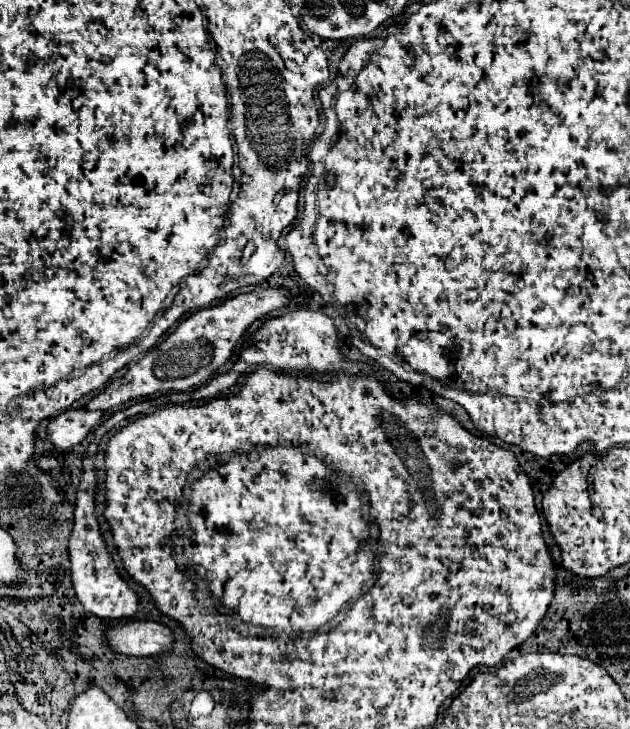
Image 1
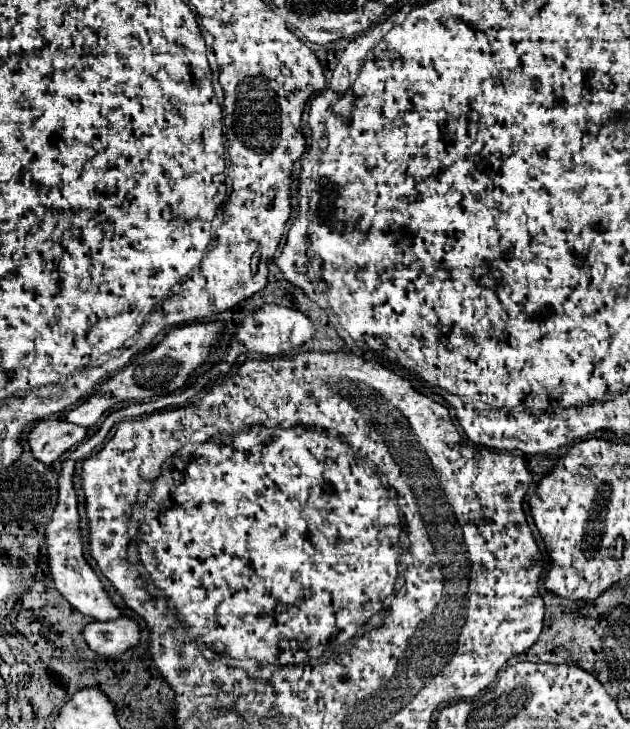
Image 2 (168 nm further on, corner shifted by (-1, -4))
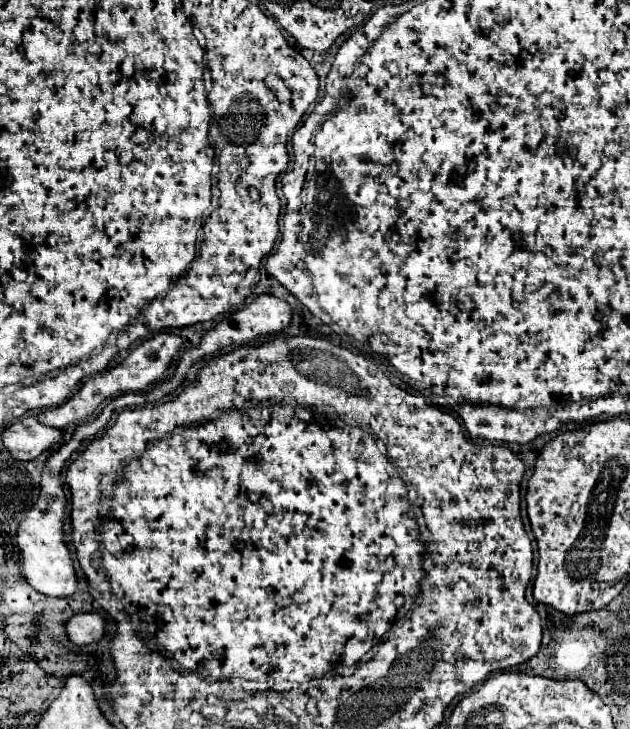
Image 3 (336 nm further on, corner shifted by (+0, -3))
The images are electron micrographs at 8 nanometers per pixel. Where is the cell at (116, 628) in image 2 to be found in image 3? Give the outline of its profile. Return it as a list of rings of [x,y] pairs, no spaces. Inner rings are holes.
[[[80,613],[66,619],[64,627],[66,627],[66,637],[74,645],[90,645],[104,637],[106,621],[98,613]]]

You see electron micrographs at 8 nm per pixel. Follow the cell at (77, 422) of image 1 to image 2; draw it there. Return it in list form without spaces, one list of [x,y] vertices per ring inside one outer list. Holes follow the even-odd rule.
[[[61,418],[41,420],[29,434],[31,452],[37,460],[49,466],[53,464],[53,460],[57,460],[57,456],[83,442],[87,438],[87,432],[87,428]]]

